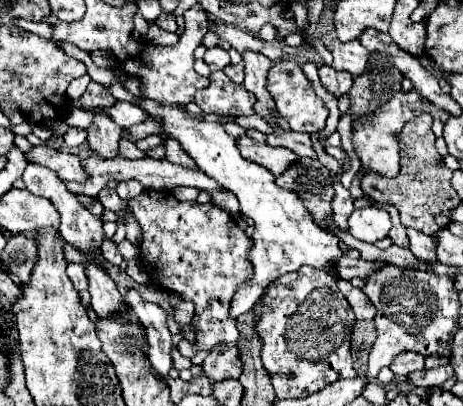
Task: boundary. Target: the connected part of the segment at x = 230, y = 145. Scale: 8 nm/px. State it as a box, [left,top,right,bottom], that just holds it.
[140,100,342,320]

